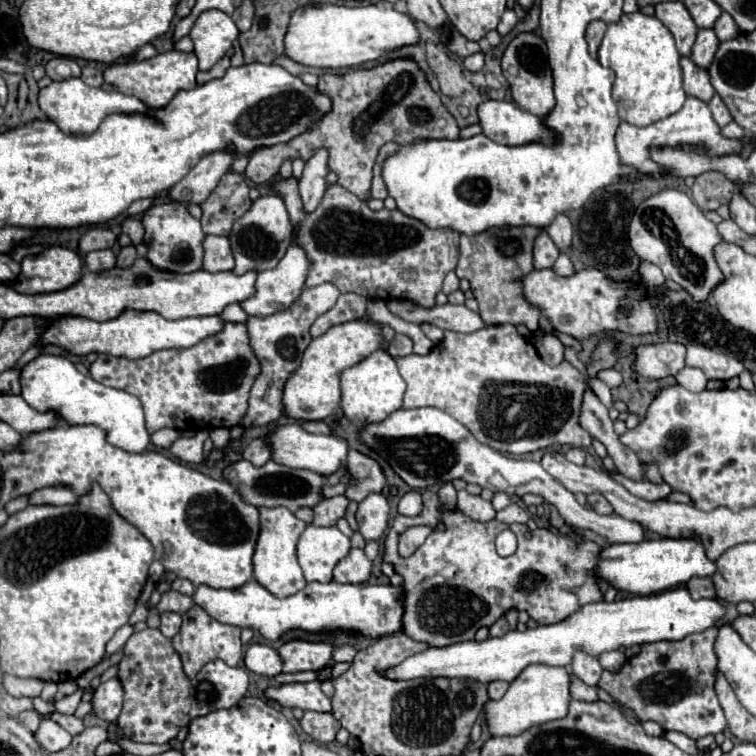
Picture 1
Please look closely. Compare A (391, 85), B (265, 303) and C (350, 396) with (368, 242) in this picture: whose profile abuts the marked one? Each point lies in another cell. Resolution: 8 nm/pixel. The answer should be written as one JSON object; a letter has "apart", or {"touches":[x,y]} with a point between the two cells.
{"A":{"touches":[351,192]},"B":{"touches":[307,258]},"C":"apart"}

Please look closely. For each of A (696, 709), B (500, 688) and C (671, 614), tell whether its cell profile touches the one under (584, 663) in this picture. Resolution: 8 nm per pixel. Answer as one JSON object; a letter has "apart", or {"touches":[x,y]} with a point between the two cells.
{"A":{"touches":[599,677]},"B":"apart","C":{"touches":[584,653]}}

